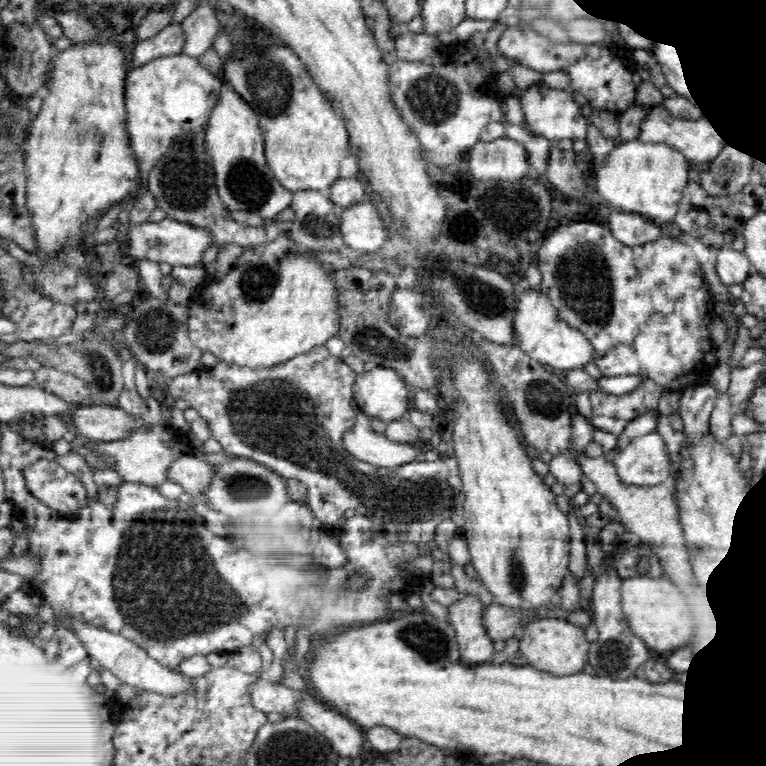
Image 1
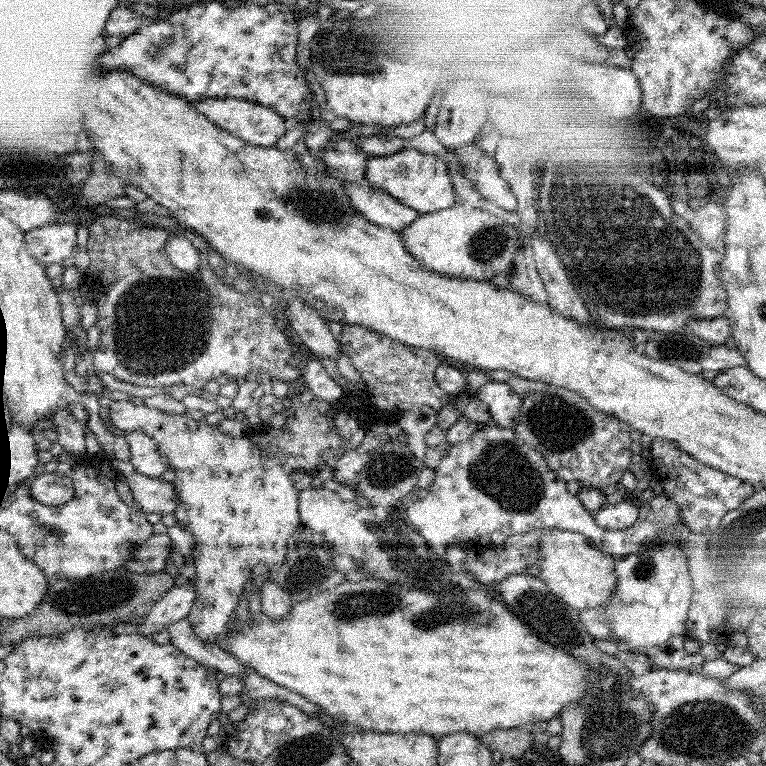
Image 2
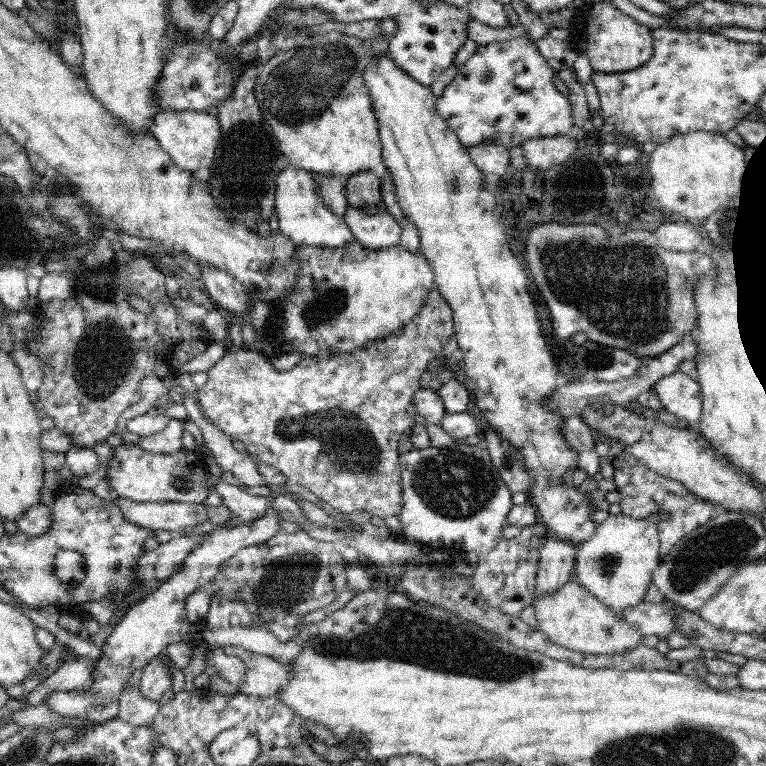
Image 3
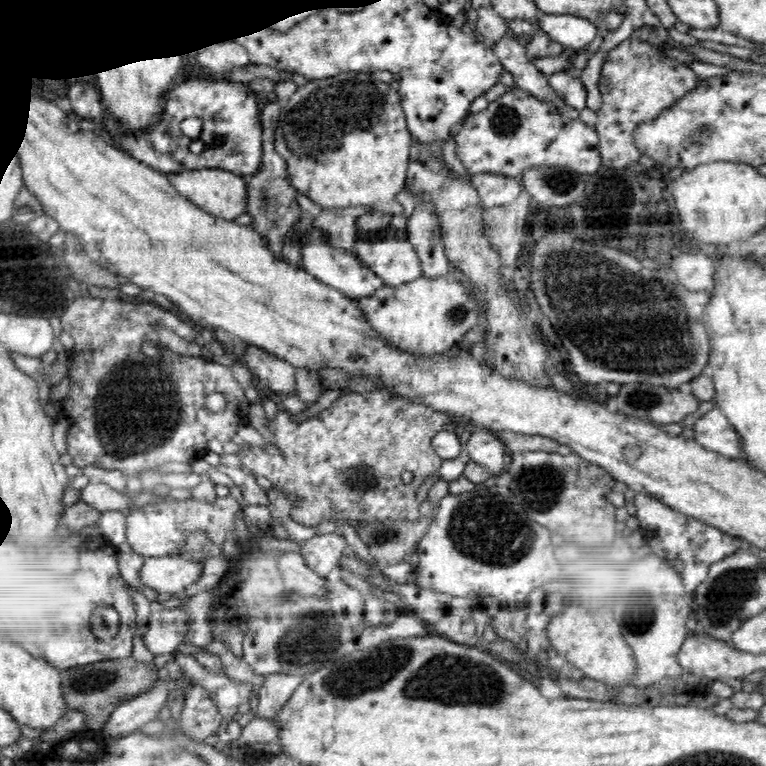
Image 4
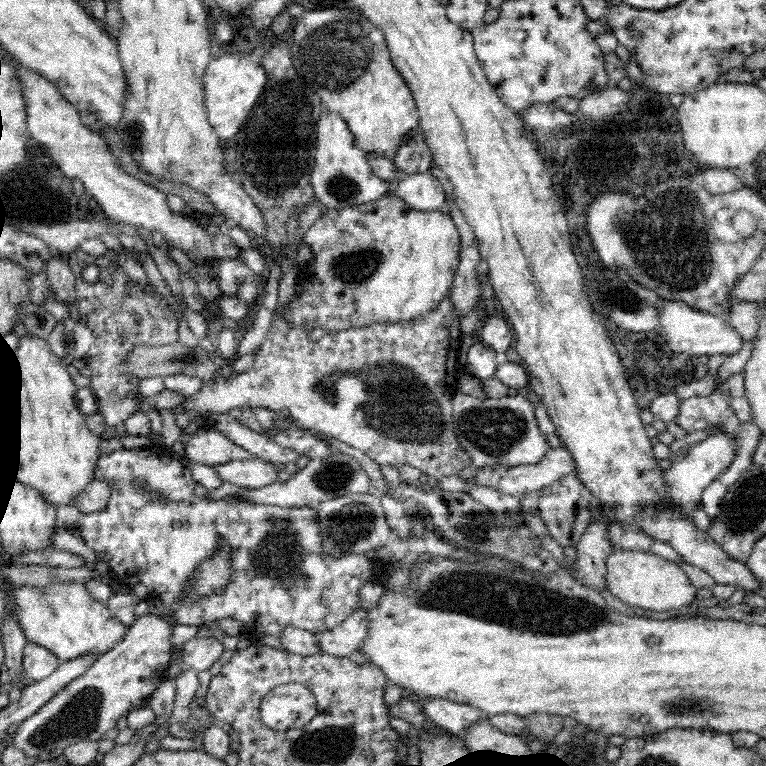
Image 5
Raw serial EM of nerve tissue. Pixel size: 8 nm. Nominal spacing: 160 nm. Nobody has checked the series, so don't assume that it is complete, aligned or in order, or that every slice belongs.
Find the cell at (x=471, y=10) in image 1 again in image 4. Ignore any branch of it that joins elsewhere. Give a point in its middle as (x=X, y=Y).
(x=573, y=32)

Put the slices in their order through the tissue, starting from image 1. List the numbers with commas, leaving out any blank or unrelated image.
1, 5, 3, 4, 2

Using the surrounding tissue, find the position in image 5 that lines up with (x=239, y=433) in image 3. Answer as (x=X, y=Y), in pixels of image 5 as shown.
(x=285, y=388)

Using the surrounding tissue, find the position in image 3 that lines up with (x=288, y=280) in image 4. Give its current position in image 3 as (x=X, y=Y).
(x=267, y=231)

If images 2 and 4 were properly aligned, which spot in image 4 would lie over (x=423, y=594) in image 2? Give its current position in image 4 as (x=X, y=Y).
(x=419, y=659)

